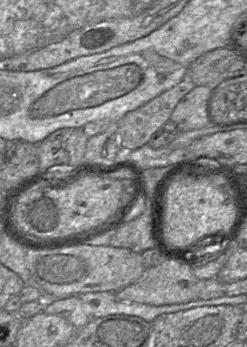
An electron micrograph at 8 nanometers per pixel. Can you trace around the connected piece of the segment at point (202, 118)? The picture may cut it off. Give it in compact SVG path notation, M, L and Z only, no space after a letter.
M195 86L178 102L170 120L176 124L179 132L196 130L211 124L208 103L212 92L213 86Z

